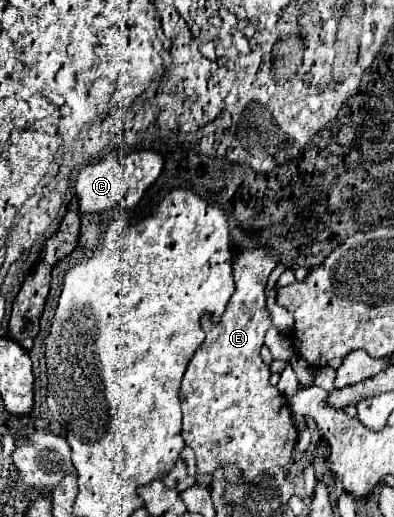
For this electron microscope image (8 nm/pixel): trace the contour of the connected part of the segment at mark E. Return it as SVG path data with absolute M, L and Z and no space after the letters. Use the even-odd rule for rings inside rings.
M264 248L238 254L234 260L236 292L232 294L230 304L220 318L220 324L212 324L208 318L202 320L206 338L194 352L180 388L184 422L182 438L186 446L194 450L200 474L212 476L224 466L236 466L242 470L242 478L250 482L272 468L286 468L294 462L298 430L286 398L280 396L278 388L270 386L270 368L260 358L264 334L270 328L264 288L276 264L278 258ZM214 390L242 392L226 398L218 396L214 400ZM222 400L228 402L222 404Z

